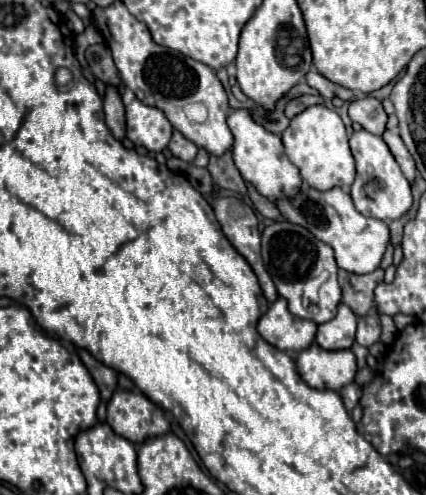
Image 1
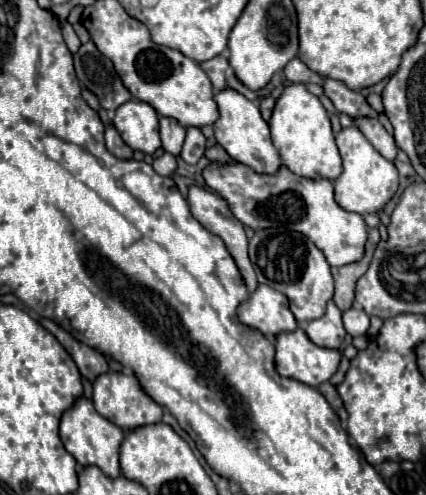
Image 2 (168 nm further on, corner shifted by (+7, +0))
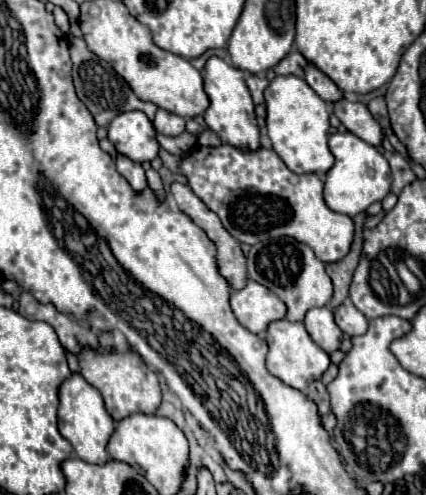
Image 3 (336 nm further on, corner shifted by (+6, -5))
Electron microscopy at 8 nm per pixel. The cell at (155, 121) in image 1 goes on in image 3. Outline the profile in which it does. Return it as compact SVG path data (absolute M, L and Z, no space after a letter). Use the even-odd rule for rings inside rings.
M127 111L109 123L109 141L117 153L143 163L153 161L159 153L157 131L143 111Z

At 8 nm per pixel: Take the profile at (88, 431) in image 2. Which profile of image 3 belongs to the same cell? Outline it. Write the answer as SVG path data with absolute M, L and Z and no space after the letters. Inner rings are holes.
M71 375L67 381L63 381L59 389L59 433L73 445L75 455L81 461L103 465L109 461L107 443L115 431L115 423L111 415L103 407L101 393L91 387L81 375Z

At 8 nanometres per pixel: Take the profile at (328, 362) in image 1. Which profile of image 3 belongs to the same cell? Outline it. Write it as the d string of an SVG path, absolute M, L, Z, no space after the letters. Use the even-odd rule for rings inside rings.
M287 319L273 321L267 329L267 345L269 345L267 371L271 375L275 375L277 379L281 379L285 385L299 389L299 391L305 391L309 387L309 383L321 379L321 375L331 365L329 355L319 345L313 343L313 339L305 331L303 323L291 323Z

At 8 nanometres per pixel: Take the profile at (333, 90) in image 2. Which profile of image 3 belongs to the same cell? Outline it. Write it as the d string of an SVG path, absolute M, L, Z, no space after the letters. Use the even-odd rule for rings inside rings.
M307 65L307 69L305 69L305 81L309 83L309 87L311 87L323 101L335 103L335 101L343 99L341 89L339 89L325 73L321 73L321 71L319 71L317 67L313 67L313 65Z

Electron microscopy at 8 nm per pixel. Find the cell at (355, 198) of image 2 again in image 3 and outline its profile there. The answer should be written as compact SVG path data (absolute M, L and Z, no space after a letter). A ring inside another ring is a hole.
M333 133L329 137L329 149L335 155L335 165L325 175L325 203L343 215L355 217L363 213L371 203L383 201L391 191L391 169L387 159L369 143L361 141L353 133Z

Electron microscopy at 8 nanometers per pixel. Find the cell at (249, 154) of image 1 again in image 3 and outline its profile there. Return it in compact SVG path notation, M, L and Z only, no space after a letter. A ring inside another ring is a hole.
M211 57L205 65L205 93L209 95L209 109L205 111L205 123L207 127L219 135L219 139L225 145L231 145L243 153L253 153L259 151L261 145L261 133L255 117L255 105L251 101L251 93L245 85L243 71L235 69L227 61L219 57Z

